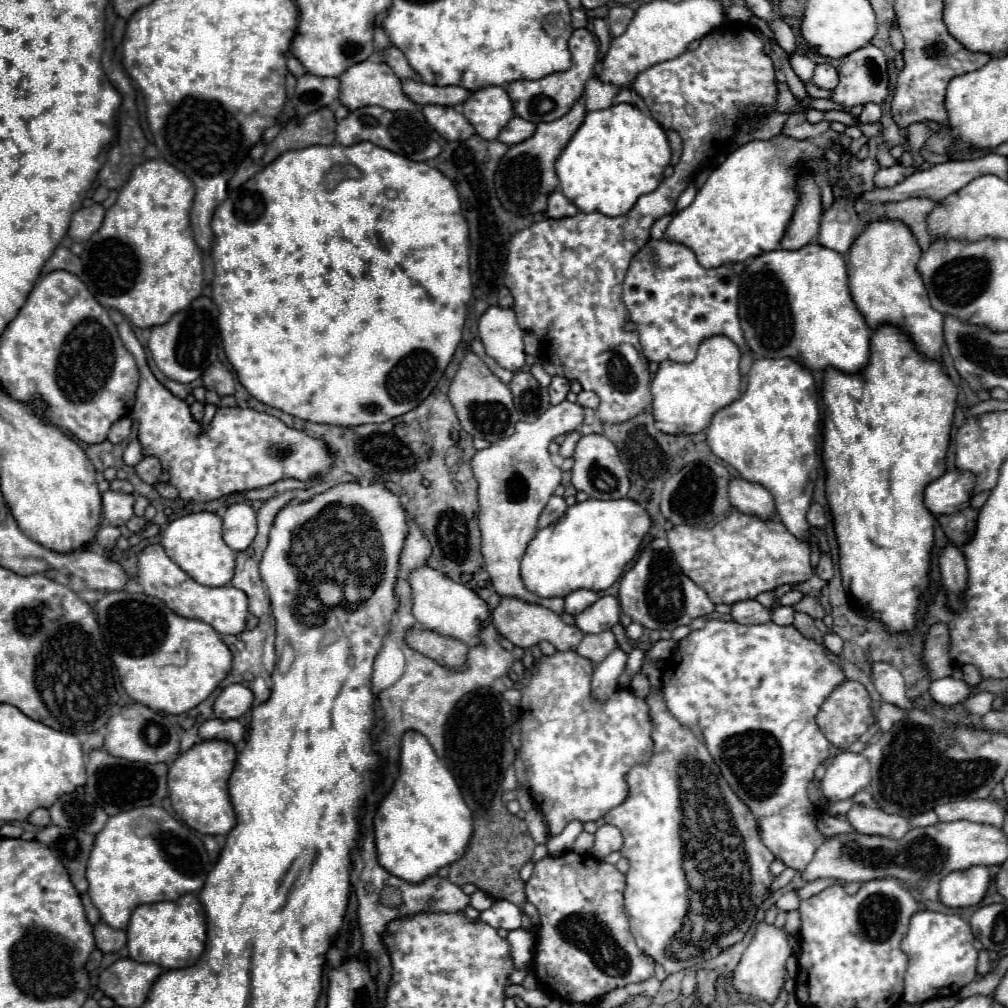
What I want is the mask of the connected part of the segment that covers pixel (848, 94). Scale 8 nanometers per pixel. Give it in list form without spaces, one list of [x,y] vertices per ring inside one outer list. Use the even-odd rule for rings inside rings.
[[[868,44],[860,50],[844,56],[840,60],[838,74],[840,74],[840,84],[834,88],[834,96],[832,96],[832,100],[838,104],[844,104],[848,108],[866,104],[866,102],[882,104],[884,98],[888,96],[888,58],[874,44]]]

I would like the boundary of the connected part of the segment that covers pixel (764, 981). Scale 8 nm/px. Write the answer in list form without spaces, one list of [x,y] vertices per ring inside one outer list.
[[[758,922],[752,942],[742,954],[740,964],[734,970],[734,988],[746,996],[756,996],[758,1000],[774,1004],[778,994],[784,988],[786,978],[786,960],[792,956],[792,946],[788,944],[788,934],[784,928],[776,928],[774,924]]]

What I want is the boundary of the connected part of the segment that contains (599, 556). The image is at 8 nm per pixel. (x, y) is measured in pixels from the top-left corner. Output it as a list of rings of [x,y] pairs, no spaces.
[[[590,498],[586,502],[576,502],[566,510],[558,524],[538,530],[526,544],[520,564],[522,580],[526,588],[540,598],[566,598],[566,612],[576,616],[598,600],[596,592],[610,588],[622,576],[624,566],[636,556],[650,522],[648,512],[630,498]]]

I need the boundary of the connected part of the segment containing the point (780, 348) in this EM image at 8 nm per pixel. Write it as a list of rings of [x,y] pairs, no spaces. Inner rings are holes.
[[[810,242],[800,250],[772,250],[772,252],[766,252],[762,256],[754,258],[752,262],[748,262],[742,278],[744,278],[744,286],[740,288],[740,322],[742,322],[744,338],[746,338],[750,350],[756,356],[762,356],[762,358],[792,358],[798,364],[802,364],[804,368],[808,368],[808,370],[838,368],[840,372],[854,374],[854,372],[860,372],[862,368],[866,368],[866,360],[870,358],[870,328],[866,326],[862,314],[858,312],[858,308],[856,308],[856,304],[854,304],[852,296],[850,296],[848,270],[846,270],[846,260],[844,260],[842,254],[838,254],[834,250],[828,250],[828,248],[824,248],[824,246],[816,244],[816,242]]]

